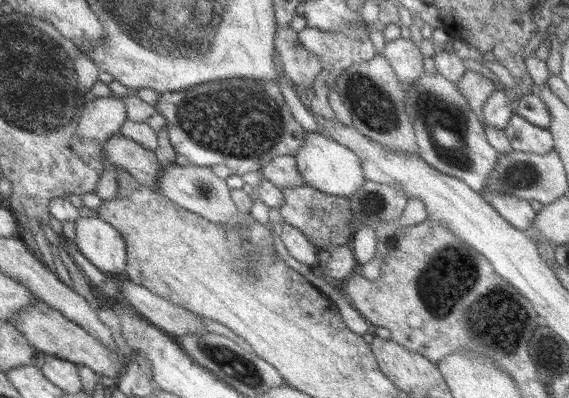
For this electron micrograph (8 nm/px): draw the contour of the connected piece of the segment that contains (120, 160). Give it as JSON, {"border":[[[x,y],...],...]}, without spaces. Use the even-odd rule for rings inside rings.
{"border":[[[121,134],[105,140],[102,143],[102,152],[104,158],[107,158],[113,167],[119,167],[127,172],[137,184],[143,184],[157,191],[155,180],[162,166],[155,159],[153,152]]]}

